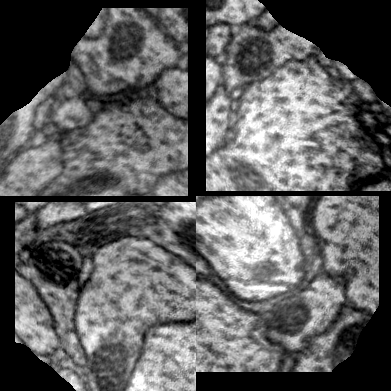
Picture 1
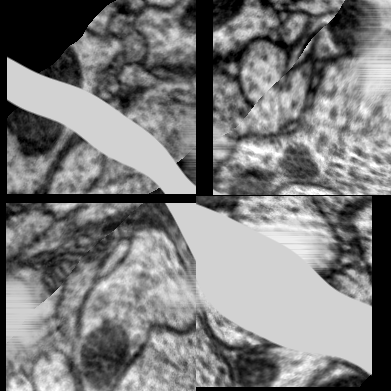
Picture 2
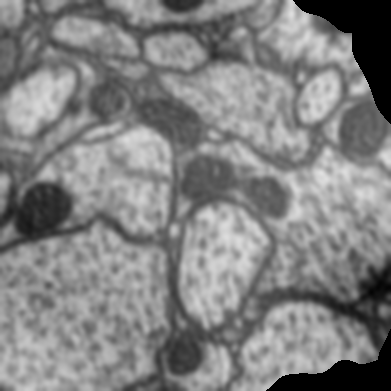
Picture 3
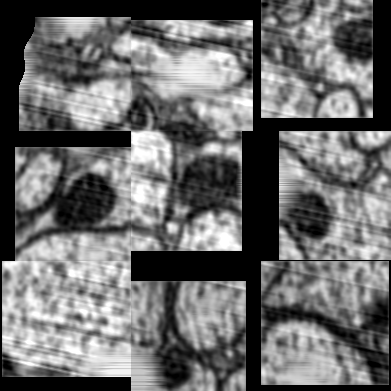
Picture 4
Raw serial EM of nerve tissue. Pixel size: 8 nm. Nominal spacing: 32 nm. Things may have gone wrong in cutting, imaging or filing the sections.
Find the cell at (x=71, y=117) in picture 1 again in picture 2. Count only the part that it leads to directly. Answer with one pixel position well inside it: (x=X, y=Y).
(x=132, y=75)

